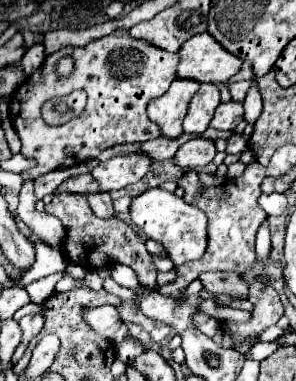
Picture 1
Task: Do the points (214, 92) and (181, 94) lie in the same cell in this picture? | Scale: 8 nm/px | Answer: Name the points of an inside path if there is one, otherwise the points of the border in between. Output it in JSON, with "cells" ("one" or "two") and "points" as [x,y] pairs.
{"cells":"two","points":[[183,132],[183,120],[186,116],[189,107],[189,102],[192,100],[193,94],[197,93],[197,90],[200,88],[201,84]]}

